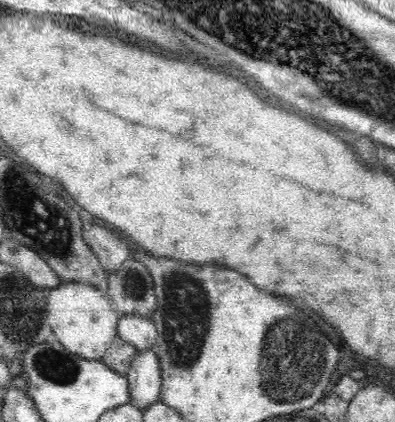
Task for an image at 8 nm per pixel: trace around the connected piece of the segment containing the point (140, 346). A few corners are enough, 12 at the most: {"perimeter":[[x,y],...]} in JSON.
{"perimeter":[[124,314],[117,335],[137,351],[153,349],[150,317]]}

